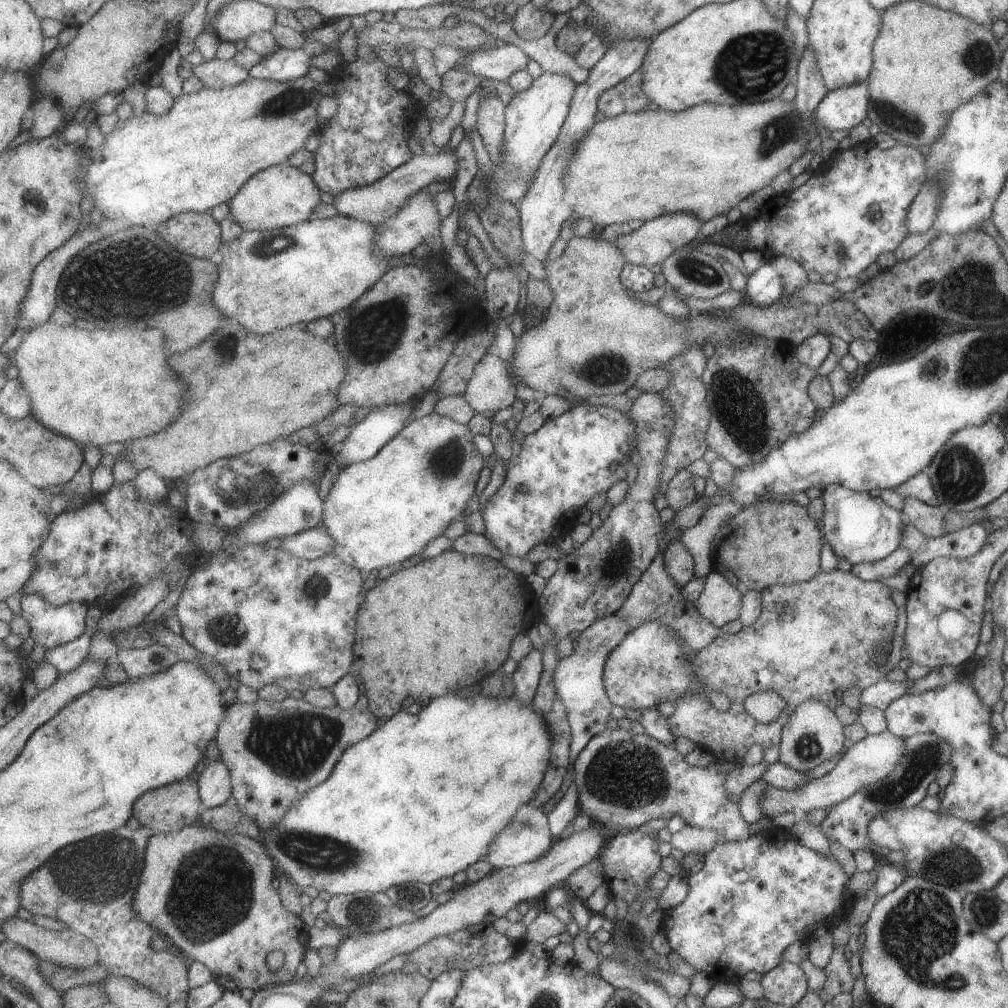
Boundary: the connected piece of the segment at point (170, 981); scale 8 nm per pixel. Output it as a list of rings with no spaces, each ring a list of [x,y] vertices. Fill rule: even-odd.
[[[126,825],[116,832],[100,834],[92,840],[72,844],[64,848],[64,852],[56,856],[56,860],[50,860],[48,864],[44,864],[24,882],[23,899],[25,907],[34,914],[61,920],[68,925],[68,928],[78,930],[90,940],[94,940],[100,950],[100,960],[110,975],[136,978],[140,984],[160,992],[170,1004],[188,1002],[193,989],[190,984],[191,966],[188,966],[188,962],[184,962],[186,958],[182,954],[174,954],[168,949],[158,951],[154,946],[150,946],[159,932],[154,930],[152,924],[138,918],[134,906],[147,864],[147,848],[152,836],[156,834],[157,832],[148,826],[134,830]]]

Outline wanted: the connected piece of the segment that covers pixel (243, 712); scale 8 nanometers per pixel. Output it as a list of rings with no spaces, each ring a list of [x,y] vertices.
[[[291,697],[282,702],[238,701],[228,707],[218,742],[231,770],[240,808],[264,830],[272,830],[304,794],[330,780],[352,746],[370,738],[382,724],[370,708],[360,710],[358,706],[324,708]]]

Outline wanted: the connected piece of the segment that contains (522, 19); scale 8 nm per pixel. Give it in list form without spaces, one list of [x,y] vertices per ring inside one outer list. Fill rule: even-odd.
[[[530,3],[518,10],[513,28],[517,34],[529,41],[544,38],[556,22],[556,14],[538,10],[536,4]]]

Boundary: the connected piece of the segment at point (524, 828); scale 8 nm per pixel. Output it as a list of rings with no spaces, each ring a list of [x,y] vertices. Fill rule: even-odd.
[[[533,803],[524,804],[512,820],[512,823],[503,832],[500,832],[499,836],[496,836],[496,841],[489,849],[486,859],[496,870],[518,867],[541,860],[544,856],[547,856],[552,851],[556,841],[549,814]]]

